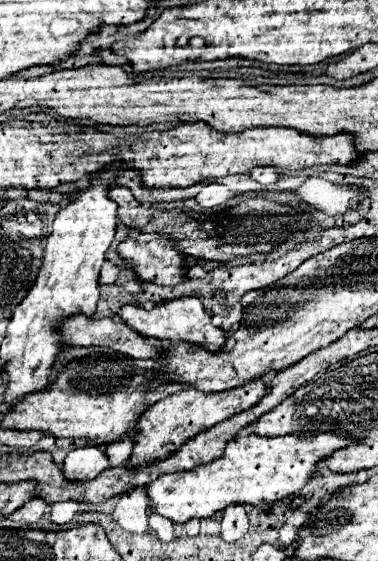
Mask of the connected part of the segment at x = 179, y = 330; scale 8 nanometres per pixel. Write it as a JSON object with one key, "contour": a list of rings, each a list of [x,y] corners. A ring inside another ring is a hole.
{"contour":[[[182,296],[182,298],[174,298],[174,300],[164,300],[158,302],[154,308],[146,310],[142,306],[134,306],[134,304],[124,304],[118,310],[118,316],[132,326],[138,334],[148,336],[148,338],[158,338],[158,340],[170,340],[170,342],[196,342],[202,344],[208,350],[218,350],[220,344],[224,344],[224,332],[220,328],[216,328],[210,322],[210,314],[204,310],[200,298],[196,296]]]}

